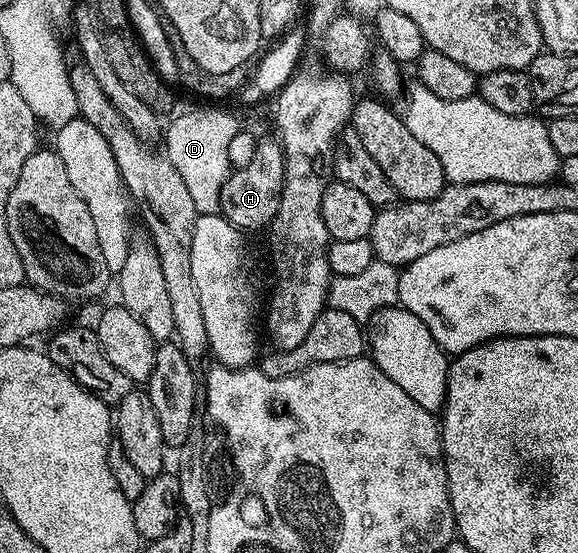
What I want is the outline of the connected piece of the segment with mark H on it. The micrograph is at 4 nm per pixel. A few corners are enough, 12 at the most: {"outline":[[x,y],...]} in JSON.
{"outline":[[258,138],[251,162],[222,187],[231,225],[268,228],[285,184],[276,138]]}

